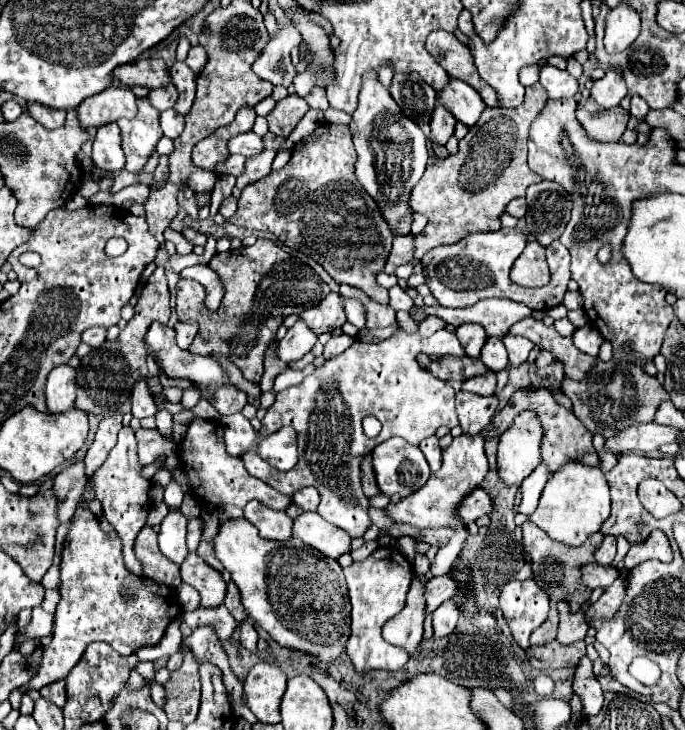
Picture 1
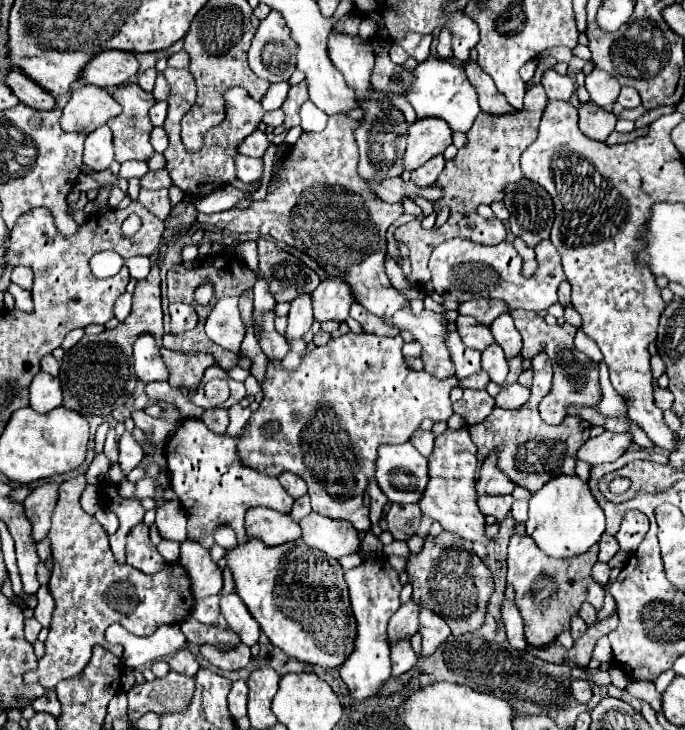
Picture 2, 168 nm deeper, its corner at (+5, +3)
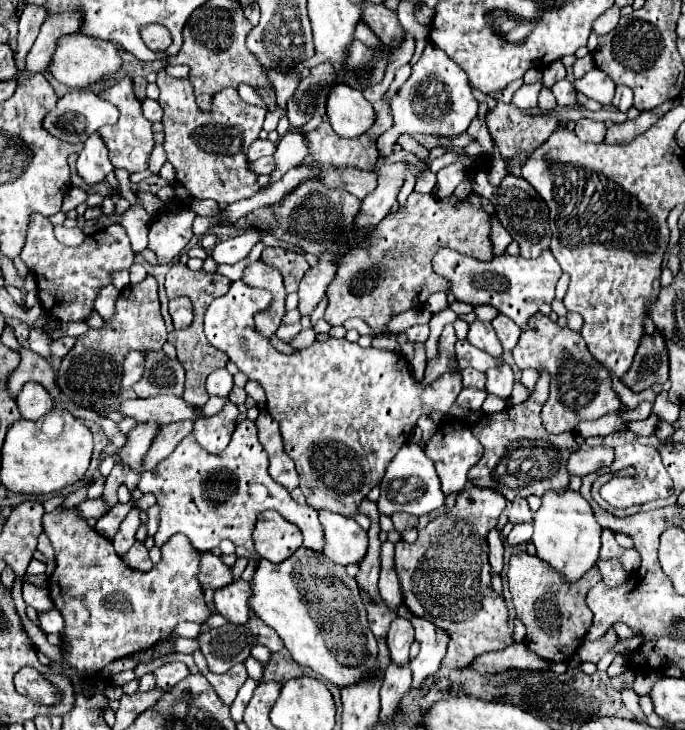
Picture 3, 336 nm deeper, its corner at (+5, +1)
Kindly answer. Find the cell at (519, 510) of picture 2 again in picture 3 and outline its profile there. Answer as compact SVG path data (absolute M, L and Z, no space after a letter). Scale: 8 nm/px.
M514 524L512 532L508 534L510 544L524 544L532 536L532 524Z

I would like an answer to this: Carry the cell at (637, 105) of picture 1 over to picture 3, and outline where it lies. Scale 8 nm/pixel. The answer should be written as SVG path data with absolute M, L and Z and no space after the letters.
M616 86L616 96L612 100L612 104L620 110L620 112L628 112L628 108L632 106L632 100L634 100L634 94L630 88L626 86Z

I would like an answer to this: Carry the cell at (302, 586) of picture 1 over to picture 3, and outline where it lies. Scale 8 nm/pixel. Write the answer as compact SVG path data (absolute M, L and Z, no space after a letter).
M300 546L292 558L280 564L260 558L250 586L250 610L276 630L298 664L312 668L338 688L356 684L378 668L376 638L368 628L358 584L346 574L344 566L334 564L318 550Z

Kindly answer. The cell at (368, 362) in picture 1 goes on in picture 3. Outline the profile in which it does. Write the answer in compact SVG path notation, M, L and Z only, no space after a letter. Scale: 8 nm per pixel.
M236 280L232 282L228 294L216 298L208 306L204 316L204 334L214 348L228 354L240 372L244 372L250 380L258 380L264 388L266 410L280 424L284 452L296 464L296 472L300 474L300 490L304 492L308 506L314 510L330 510L348 518L356 518L360 502L374 486L380 484L388 462L410 440L418 418L430 416L432 412L450 412L458 392L462 390L462 376L460 372L448 372L426 386L416 382L408 360L402 354L372 346L362 348L346 338L330 338L326 342L318 340L310 348L298 350L294 354L282 354L254 328L254 312L266 310L270 302L272 296L268 290L250 288L242 280Z

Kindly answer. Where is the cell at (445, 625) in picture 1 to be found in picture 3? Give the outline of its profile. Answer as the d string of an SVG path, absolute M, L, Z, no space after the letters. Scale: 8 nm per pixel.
M412 616L412 626L416 630L416 640L420 642L420 654L410 660L410 668L414 674L412 686L420 686L428 676L432 676L440 668L448 646L448 632L440 630L430 620L416 616Z

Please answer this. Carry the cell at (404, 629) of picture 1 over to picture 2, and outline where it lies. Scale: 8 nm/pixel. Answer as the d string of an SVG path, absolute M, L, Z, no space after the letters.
M404 640L404 644L392 644L392 676L408 672L416 660L418 658L410 646L410 640Z

